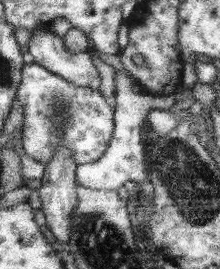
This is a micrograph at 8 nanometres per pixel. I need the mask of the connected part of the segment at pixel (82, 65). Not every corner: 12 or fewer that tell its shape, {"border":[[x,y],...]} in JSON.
{"border":[[46,25],[34,30],[36,62],[80,87],[105,75],[92,51],[72,53]]}

